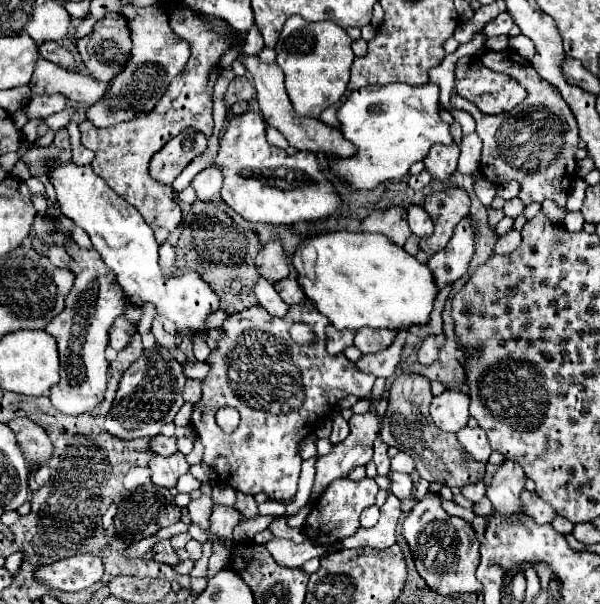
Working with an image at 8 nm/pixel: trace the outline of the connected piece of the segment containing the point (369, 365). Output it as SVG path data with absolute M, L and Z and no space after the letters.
M401 332L401 334L397 334L397 340L389 348L381 350L377 354L361 356L357 360L357 370L367 372L367 374L375 374L377 378L389 378L389 376L393 376L393 372L395 372L395 368L399 364L401 348L405 344L405 336L407 336L407 332Z

